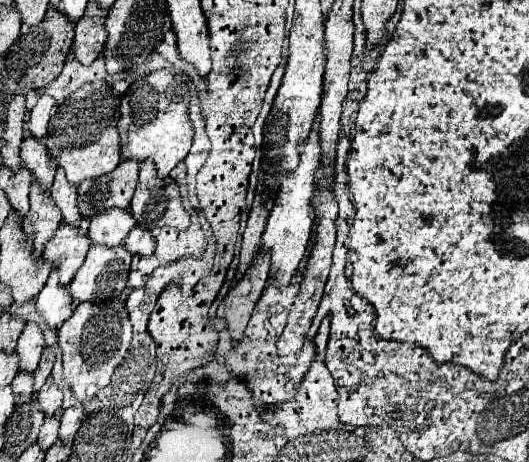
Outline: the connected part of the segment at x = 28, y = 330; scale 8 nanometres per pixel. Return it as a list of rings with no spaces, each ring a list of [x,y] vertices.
[[[27,322],[25,330],[23,330],[21,338],[19,338],[19,344],[17,344],[21,370],[25,368],[25,370],[33,372],[37,368],[37,364],[41,360],[43,346],[45,346],[45,338],[43,338],[41,328],[35,322]]]

